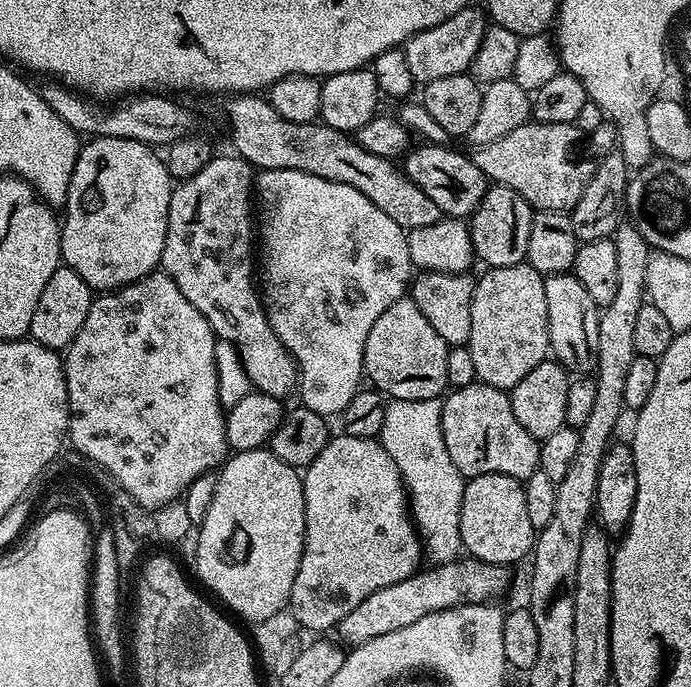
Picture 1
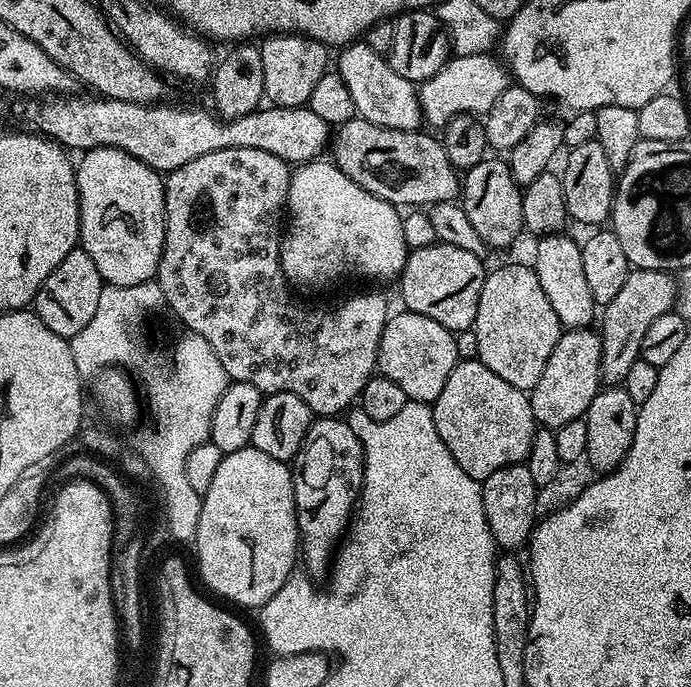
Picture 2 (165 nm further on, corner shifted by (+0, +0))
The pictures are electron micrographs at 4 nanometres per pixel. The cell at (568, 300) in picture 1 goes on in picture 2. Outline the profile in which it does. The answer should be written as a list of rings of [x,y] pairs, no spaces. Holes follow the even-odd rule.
[[[564,235],[542,236],[535,241],[534,267],[538,274],[538,282],[542,282],[542,290],[546,293],[546,298],[550,298],[550,306],[554,306],[554,314],[558,314],[561,325],[565,329],[587,328],[593,323],[592,319],[594,319],[593,321],[597,319],[598,306],[590,294],[590,286],[586,282],[580,244]]]

